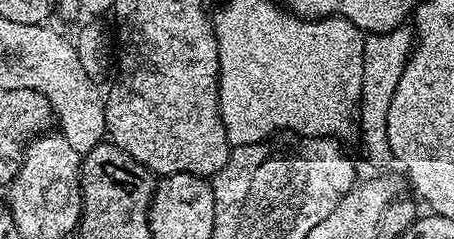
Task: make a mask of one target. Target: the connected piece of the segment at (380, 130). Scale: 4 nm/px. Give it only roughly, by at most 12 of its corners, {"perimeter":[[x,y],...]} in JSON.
{"perimeter":[[409,28],[364,43],[357,132],[375,170],[391,164],[388,107],[416,40]]}

